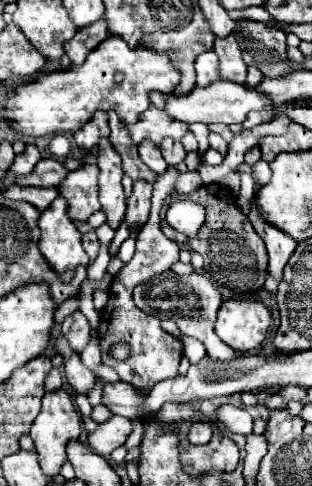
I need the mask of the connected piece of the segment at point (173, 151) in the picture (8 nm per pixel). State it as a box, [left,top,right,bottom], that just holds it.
[160,138,186,166]

